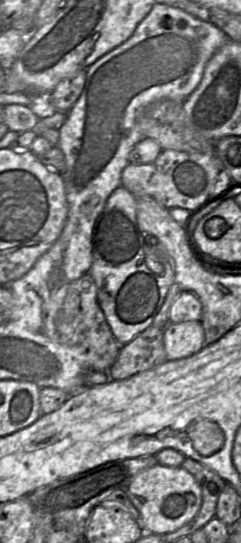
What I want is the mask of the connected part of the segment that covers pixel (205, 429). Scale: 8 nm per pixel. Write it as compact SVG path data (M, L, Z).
M203 419L193 420L190 424L190 439L199 454L209 456L222 448L225 436L216 422Z

